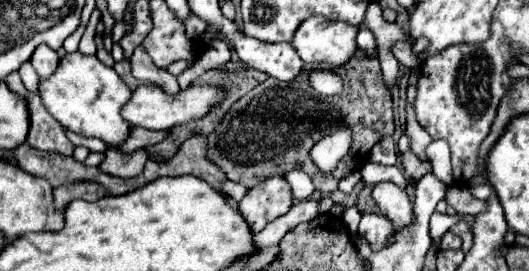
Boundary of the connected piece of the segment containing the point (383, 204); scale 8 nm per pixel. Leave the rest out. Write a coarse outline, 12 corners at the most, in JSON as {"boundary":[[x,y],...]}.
{"boundary":[[392,182],[374,186],[372,198],[392,222],[392,234],[414,224],[408,194]]}

